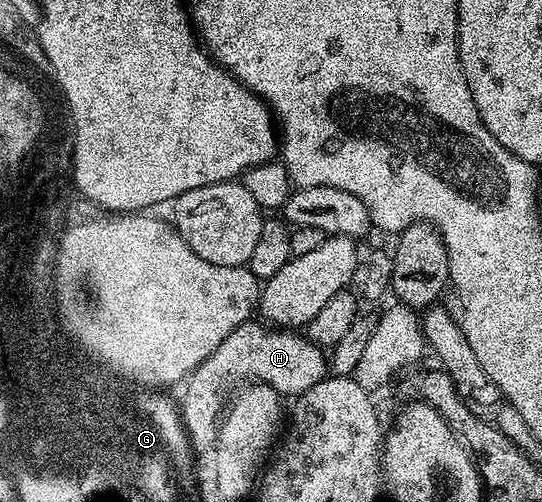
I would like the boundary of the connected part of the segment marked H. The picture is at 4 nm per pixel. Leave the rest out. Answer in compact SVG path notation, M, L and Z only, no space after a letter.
M248 319L229 331L217 351L202 358L185 381L187 390L183 393L183 401L181 399L181 412L183 425L196 454L210 454L214 450L221 420L219 381L229 380L234 373L244 373L245 376L252 377L252 382L272 385L284 398L295 399L328 376L329 361L324 350L299 331L272 327L255 319Z

